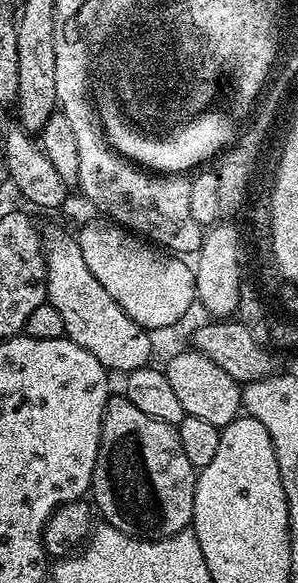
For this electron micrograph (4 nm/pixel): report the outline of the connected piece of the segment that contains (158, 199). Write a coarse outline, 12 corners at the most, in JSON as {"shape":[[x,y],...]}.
{"shape":[[85,77],[61,81],[76,188],[102,218],[197,255],[191,180],[158,175],[108,144]]}

